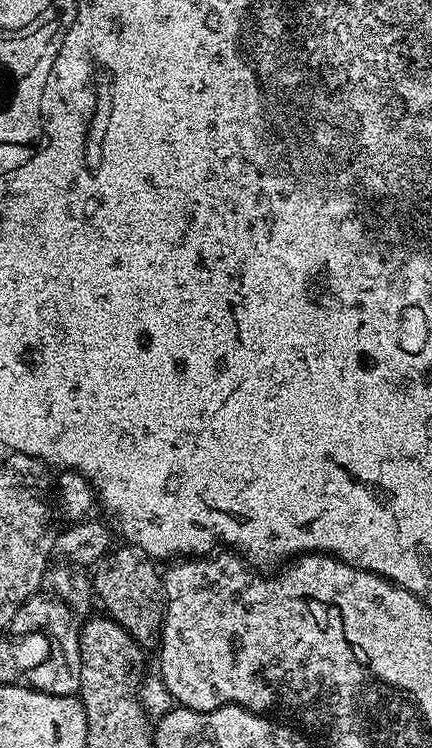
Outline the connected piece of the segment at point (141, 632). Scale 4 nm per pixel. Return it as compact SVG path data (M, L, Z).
M132 546L123 547L113 547L108 555L95 565L91 573L92 590L98 597L99 607L101 604L104 607L101 609L111 616L114 622L118 622L118 626L125 628L137 642L144 646L147 645L147 640L155 641L159 637L160 626L164 623L164 581L161 569L143 552Z

